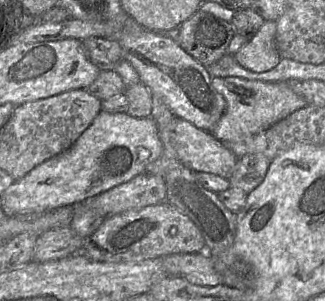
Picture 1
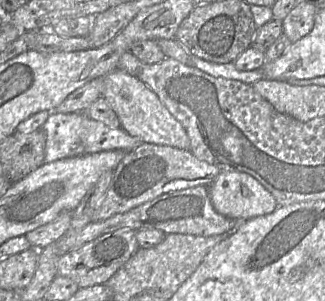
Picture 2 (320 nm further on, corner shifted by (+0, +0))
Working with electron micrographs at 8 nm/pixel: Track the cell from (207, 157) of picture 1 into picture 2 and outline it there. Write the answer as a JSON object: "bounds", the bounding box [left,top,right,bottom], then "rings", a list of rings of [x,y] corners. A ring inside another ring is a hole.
{"bounds":[102,69,190,150],"rings":[[[115,69],[102,79],[102,97],[116,113],[120,126],[141,142],[189,150],[190,140],[182,124],[168,111],[157,95],[142,81]]]}

